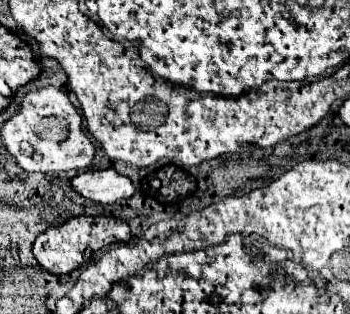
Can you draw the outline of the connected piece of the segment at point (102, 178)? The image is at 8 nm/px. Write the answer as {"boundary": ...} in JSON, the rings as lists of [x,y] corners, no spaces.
{"boundary":[[[114,168],[84,172],[72,180],[72,188],[84,198],[100,204],[114,204],[134,194],[134,184],[130,178],[118,174]]]}

